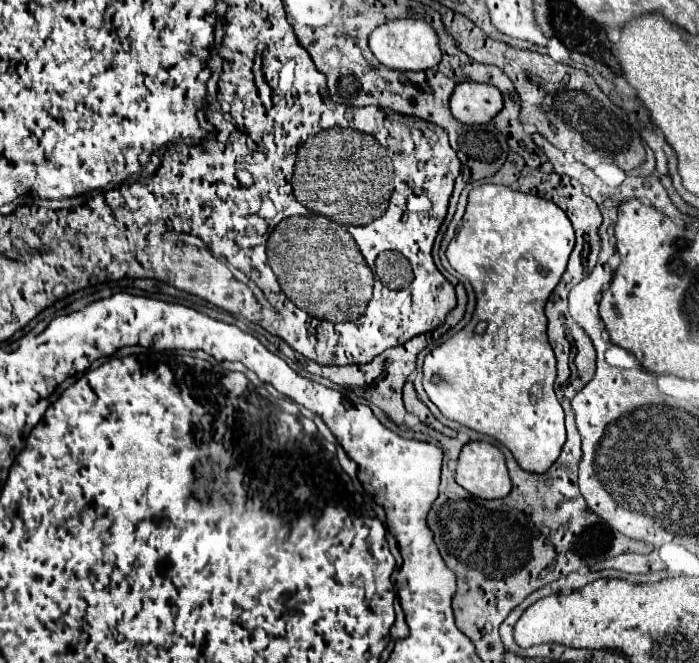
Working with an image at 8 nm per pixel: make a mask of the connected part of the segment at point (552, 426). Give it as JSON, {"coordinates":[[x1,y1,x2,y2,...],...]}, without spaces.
{"coordinates":[[484,183,480,187,474,187,470,191,470,195,468,195,468,205,466,205,466,213,464,213,464,217,460,221,458,235,456,235,456,239,450,241,450,245,446,249,446,257,448,257,450,265,472,283,472,287,476,291,476,299,478,299,476,301,476,311,474,311,474,317,470,319,470,323,462,331,458,331,448,341,438,345,424,359,424,391,428,393,430,401,442,411,442,415,452,419,452,421,458,421,458,423,462,423,462,425,466,425,466,427,470,427,474,431,492,435,504,447,508,447,512,451,512,455,516,457,518,465,524,471,530,471,530,473,546,473,550,469,550,465,558,459,558,455,562,451,562,445,566,441,564,411,562,411,562,405,558,403,558,399,554,395,556,357,554,357,552,347,550,347,548,337,546,337,544,305,546,305,550,293,554,291,554,287,558,285,562,273,566,271,566,263,568,263,568,255,572,253,572,247,574,247,574,229,572,229,570,221,566,219,564,211,560,207,556,207,552,201,546,201,546,199,534,197,534,195,526,195,526,193,520,193,520,191,512,191,510,187,504,187,504,185,492,185,492,183,488,185,488,183]]}

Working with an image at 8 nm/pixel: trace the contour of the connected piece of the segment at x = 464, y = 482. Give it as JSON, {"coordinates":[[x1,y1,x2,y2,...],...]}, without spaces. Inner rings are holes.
{"coordinates":[[470,441,462,447,456,483,480,499,500,499,512,489,502,451,484,441]]}

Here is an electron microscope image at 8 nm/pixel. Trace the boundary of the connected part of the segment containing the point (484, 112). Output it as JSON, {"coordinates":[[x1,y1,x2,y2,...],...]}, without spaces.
{"coordinates":[[458,83,450,97,454,119,466,125,484,125,502,109,502,95,492,85]]}

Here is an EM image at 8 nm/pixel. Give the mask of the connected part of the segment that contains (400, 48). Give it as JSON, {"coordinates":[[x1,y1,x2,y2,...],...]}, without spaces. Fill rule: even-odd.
{"coordinates":[[394,19,384,23,370,35,370,49,382,65,396,71,426,71,442,59,434,29,422,19]]}

